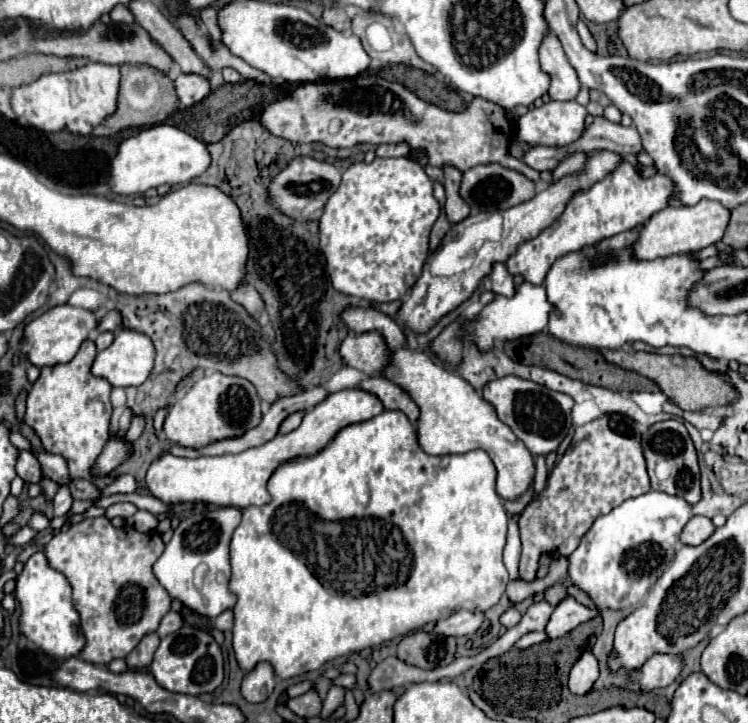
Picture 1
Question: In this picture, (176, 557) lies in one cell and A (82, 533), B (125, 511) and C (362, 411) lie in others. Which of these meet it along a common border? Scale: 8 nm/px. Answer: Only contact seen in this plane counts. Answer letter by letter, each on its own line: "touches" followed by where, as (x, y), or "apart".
A: touches (155, 576)
B: apart
C: touches (226, 506)

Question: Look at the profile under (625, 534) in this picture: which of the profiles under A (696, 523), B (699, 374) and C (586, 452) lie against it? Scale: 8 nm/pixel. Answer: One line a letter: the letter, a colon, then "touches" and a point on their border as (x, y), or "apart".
A: touches (683, 528)
B: apart
C: touches (583, 535)

